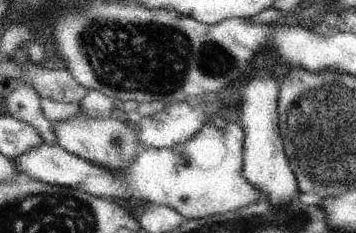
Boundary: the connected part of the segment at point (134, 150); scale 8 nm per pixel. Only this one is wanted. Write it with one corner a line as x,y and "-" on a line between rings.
84,115
72,116
67,121
54,123
54,135
62,149
98,167
104,167
110,173
126,171
136,161
138,154
147,149
140,145
138,135
131,124
113,118
88,119

